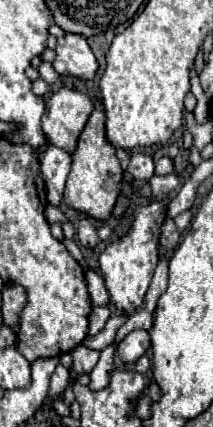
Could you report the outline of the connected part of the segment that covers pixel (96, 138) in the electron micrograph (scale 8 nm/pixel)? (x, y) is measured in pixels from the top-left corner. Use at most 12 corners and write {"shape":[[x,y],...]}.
{"shape":[[94,111],[78,139],[64,203],[106,221],[122,167]]}

